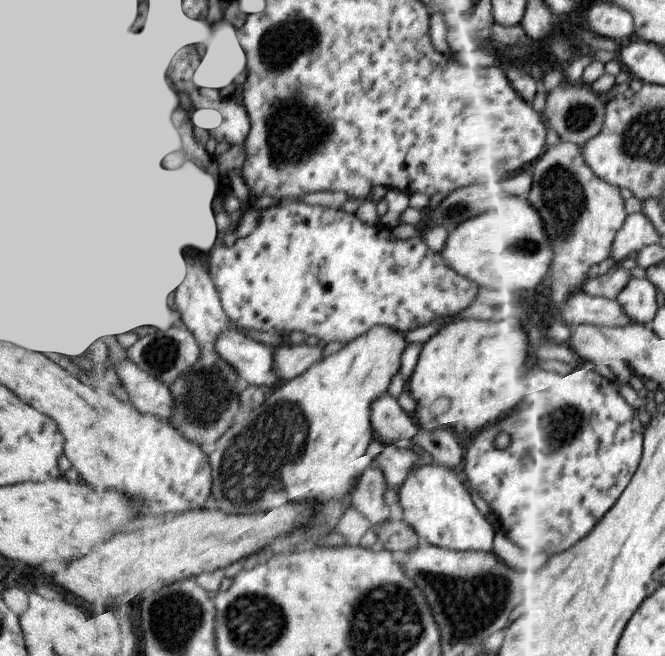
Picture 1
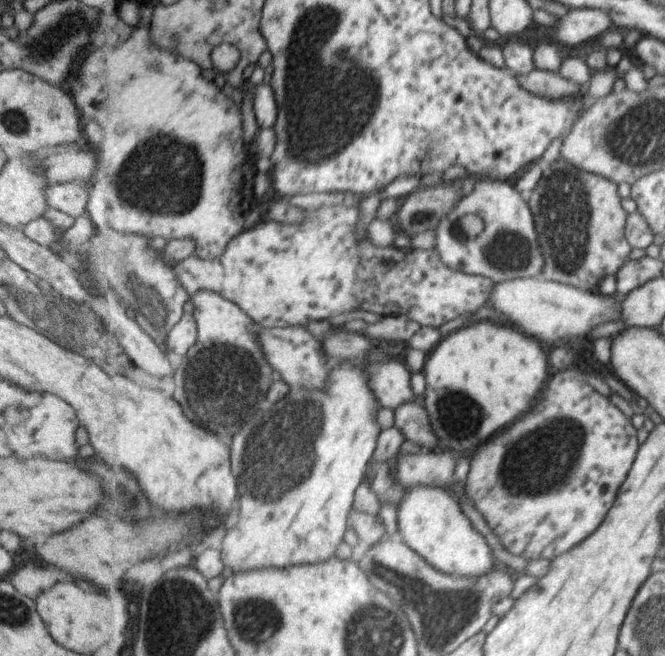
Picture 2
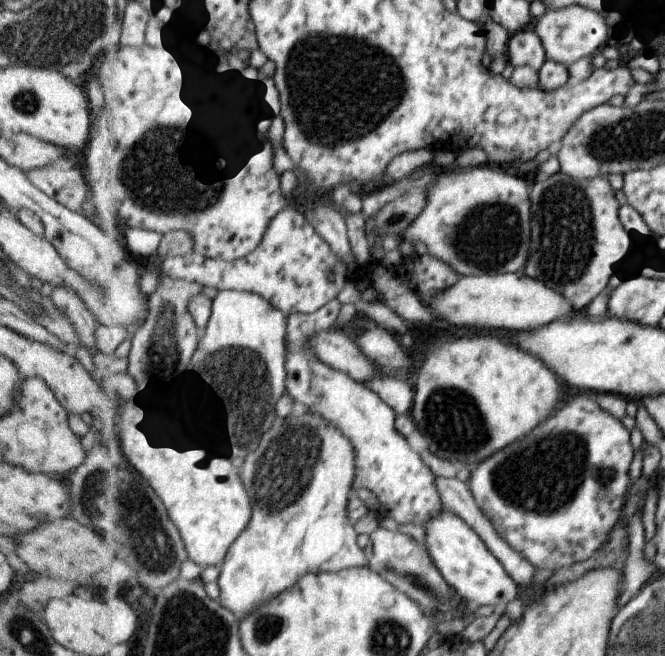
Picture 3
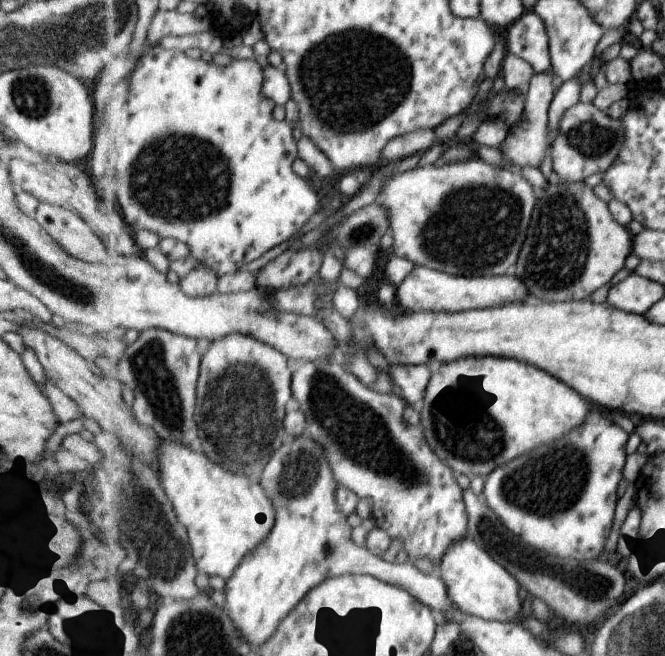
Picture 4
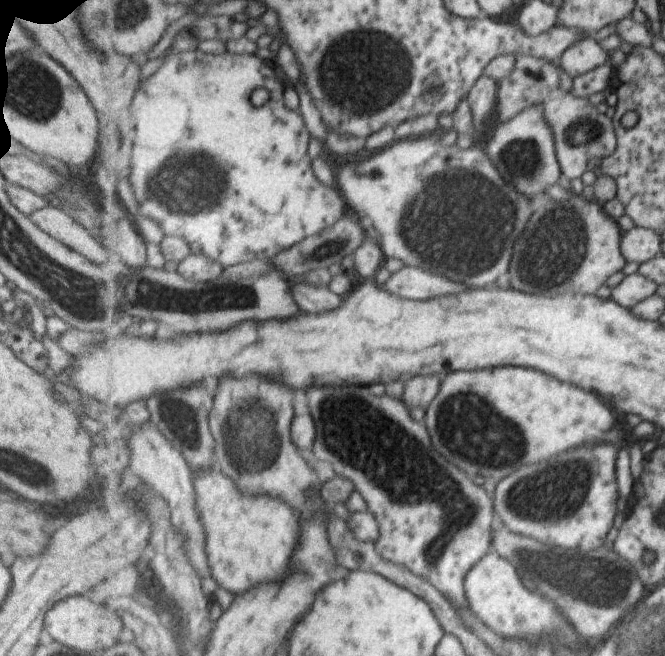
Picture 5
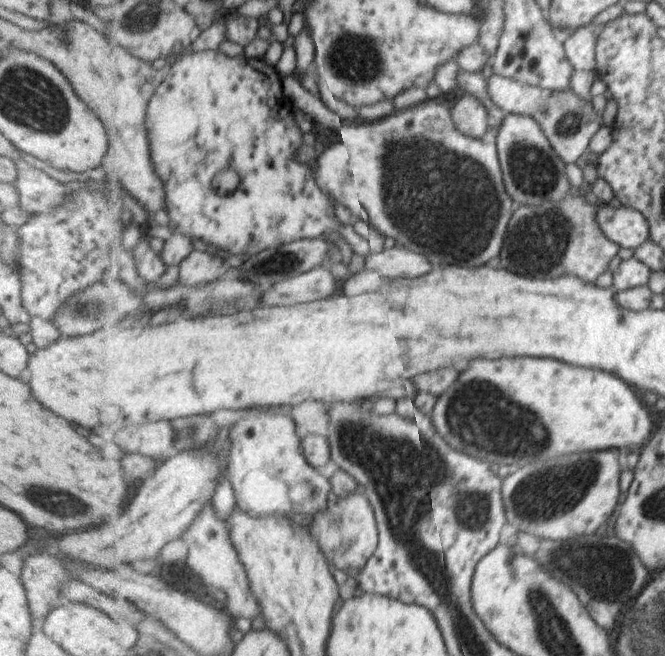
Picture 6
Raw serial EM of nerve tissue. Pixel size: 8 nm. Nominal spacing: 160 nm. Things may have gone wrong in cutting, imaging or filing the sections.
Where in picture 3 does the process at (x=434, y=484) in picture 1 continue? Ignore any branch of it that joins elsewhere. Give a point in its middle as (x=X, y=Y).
(x=478, y=575)

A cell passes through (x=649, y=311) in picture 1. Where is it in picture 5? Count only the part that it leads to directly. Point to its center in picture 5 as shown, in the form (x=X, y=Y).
(x=635, y=289)

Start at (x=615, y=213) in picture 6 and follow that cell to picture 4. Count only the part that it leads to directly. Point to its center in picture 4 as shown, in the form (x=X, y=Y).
(x=652, y=245)

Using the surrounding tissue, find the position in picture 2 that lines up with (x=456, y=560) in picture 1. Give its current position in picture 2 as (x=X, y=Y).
(x=439, y=566)

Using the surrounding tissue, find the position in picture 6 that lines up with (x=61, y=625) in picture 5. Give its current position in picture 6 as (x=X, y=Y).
(x=67, y=630)

